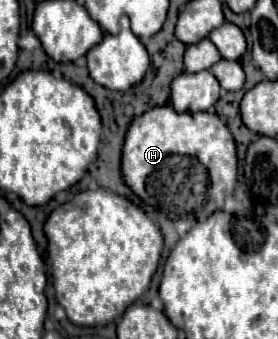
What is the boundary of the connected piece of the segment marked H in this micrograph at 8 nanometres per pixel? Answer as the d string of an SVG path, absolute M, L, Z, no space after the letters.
M170 104L154 106L142 116L134 118L126 142L122 148L122 174L126 184L150 206L160 210L170 218L190 216L194 220L204 220L212 212L220 210L226 196L234 192L238 178L238 156L236 142L226 122L218 114L210 112L176 112Z

